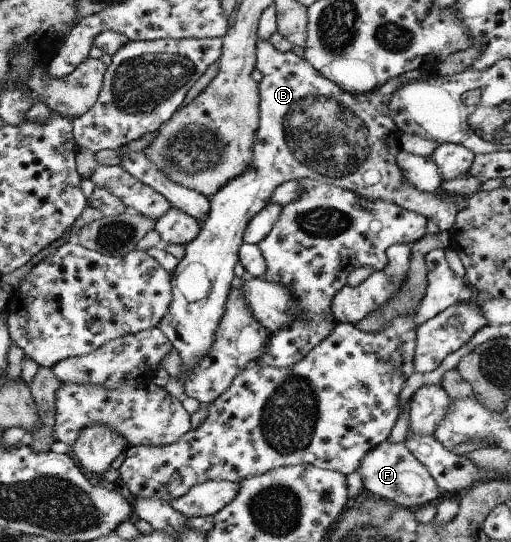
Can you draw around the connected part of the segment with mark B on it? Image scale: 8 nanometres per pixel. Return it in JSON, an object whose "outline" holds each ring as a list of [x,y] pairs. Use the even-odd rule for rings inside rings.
{"outline":[[[257,37],[256,40],[256,68],[263,74],[263,77],[258,83],[260,92],[260,123],[259,128],[256,132],[256,143],[254,144],[253,151],[253,162],[249,168],[246,168],[244,172],[237,178],[229,181],[226,185],[223,185],[210,199],[210,211],[207,215],[205,222],[201,224],[201,228],[197,238],[191,241],[189,244],[185,245],[185,256],[179,261],[179,264],[175,267],[175,270],[171,272],[172,278],[172,301],[169,303],[169,310],[167,310],[166,315],[161,319],[158,327],[163,331],[163,334],[170,340],[173,348],[176,349],[178,355],[182,358],[182,372],[178,379],[172,379],[169,381],[164,389],[174,397],[182,398],[184,396],[184,380],[186,376],[196,367],[196,364],[210,351],[214,341],[214,332],[216,331],[217,325],[220,323],[221,315],[224,311],[224,306],[227,300],[227,295],[231,290],[233,284],[236,283],[237,277],[233,274],[233,267],[236,262],[239,262],[238,257],[239,247],[248,239],[249,232],[258,218],[259,212],[265,205],[269,204],[272,200],[274,190],[284,182],[287,181],[300,181],[301,179],[311,179],[316,180],[328,185],[333,185],[345,190],[350,190],[351,192],[356,192],[358,195],[365,197],[369,200],[384,200],[398,207],[404,208],[408,211],[416,212],[417,214],[423,215],[428,221],[433,220],[437,224],[437,228],[440,228],[440,232],[449,232],[452,229],[453,224],[455,224],[456,214],[466,207],[466,202],[454,203],[453,201],[446,201],[440,196],[439,188],[437,191],[425,192],[420,191],[416,186],[413,186],[406,178],[402,175],[399,165],[396,163],[396,156],[398,151],[401,150],[400,135],[401,132],[398,130],[397,125],[393,122],[391,115],[389,113],[389,104],[392,99],[392,94],[403,84],[409,81],[423,81],[427,80],[427,74],[423,70],[411,71],[402,74],[400,77],[395,77],[389,79],[381,88],[377,88],[372,93],[365,93],[362,95],[355,96],[353,93],[345,92],[342,88],[339,88],[334,82],[331,82],[327,77],[324,77],[320,72],[317,72],[315,68],[309,64],[298,52],[294,49],[287,52],[281,52],[277,50],[268,40]]]}

